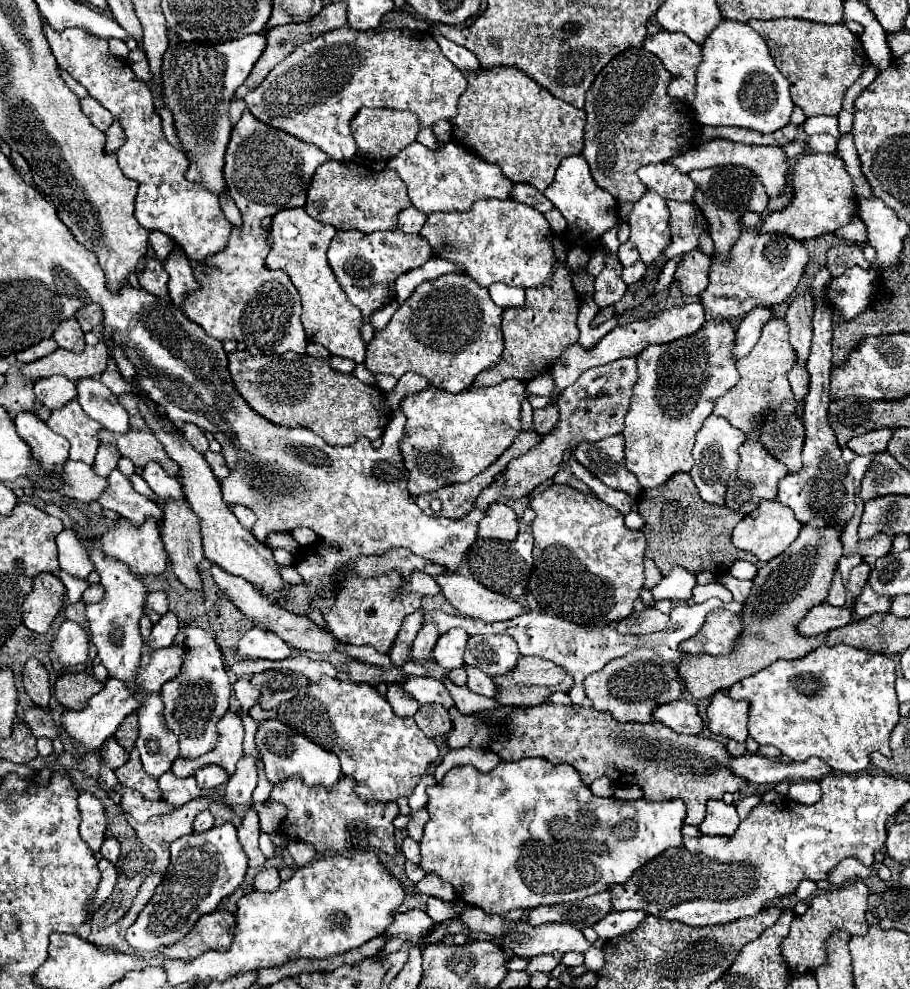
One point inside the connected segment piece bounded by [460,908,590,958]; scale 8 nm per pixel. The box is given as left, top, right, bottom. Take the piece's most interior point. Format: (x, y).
(518, 938)

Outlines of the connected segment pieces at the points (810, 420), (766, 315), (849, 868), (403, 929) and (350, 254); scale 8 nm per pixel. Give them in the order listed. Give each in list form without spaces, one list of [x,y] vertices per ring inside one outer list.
[[[824,266],[818,268],[818,272],[814,274],[814,280],[812,280],[814,338],[812,338],[810,358],[806,364],[808,374],[810,374],[810,392],[804,400],[804,418],[802,418],[804,428],[806,428],[806,440],[804,440],[804,450],[802,450],[804,464],[802,464],[800,472],[788,474],[786,478],[782,478],[780,488],[778,488],[778,502],[792,508],[792,512],[796,514],[796,520],[800,524],[814,526],[814,528],[826,528],[826,526],[844,528],[846,522],[854,516],[854,506],[856,506],[854,478],[848,472],[848,466],[840,456],[840,446],[836,442],[834,432],[828,422],[830,368],[832,368],[832,352],[830,352],[832,310],[830,310],[830,306],[826,306],[826,300],[822,298],[822,290],[826,290],[826,284],[830,284],[830,280],[832,280],[832,276]]]
[[[754,306],[754,310],[750,310],[750,314],[746,314],[746,318],[740,320],[738,332],[736,332],[736,346],[734,346],[734,358],[742,358],[746,356],[754,344],[760,338],[760,330],[766,322],[770,322],[774,318],[774,310],[766,310],[766,306]]]
[[[846,858],[834,870],[830,870],[828,881],[833,886],[840,886],[840,884],[844,884],[848,880],[854,880],[854,878],[864,880],[868,876],[870,876],[870,868],[866,868],[862,862],[854,860],[854,858]]]
[[[420,908],[408,910],[404,914],[396,914],[394,918],[396,918],[394,924],[386,930],[386,936],[390,940],[382,954],[398,952],[400,944],[418,942],[418,938],[422,938],[422,934],[428,934],[434,928],[434,920]]]
[[[398,228],[388,232],[372,232],[372,234],[362,234],[356,230],[336,232],[336,238],[328,248],[328,262],[336,274],[336,280],[346,292],[348,300],[362,310],[362,316],[366,320],[366,326],[362,330],[364,336],[368,332],[370,314],[382,308],[384,304],[390,304],[396,298],[394,280],[400,274],[422,266],[432,256],[434,252],[430,250],[428,242],[420,234],[406,234]]]

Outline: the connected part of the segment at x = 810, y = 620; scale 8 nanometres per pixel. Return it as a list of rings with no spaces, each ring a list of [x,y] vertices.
[[[824,602],[824,604],[814,606],[804,616],[804,620],[798,624],[798,632],[804,636],[818,636],[818,634],[826,634],[828,630],[842,628],[848,622],[852,622],[852,610],[836,608]]]

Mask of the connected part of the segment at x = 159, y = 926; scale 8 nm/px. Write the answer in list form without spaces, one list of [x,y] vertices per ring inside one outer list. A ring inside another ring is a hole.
[[[232,822],[214,826],[210,832],[182,836],[170,844],[170,852],[172,860],[162,884],[126,932],[128,944],[144,954],[160,952],[164,946],[182,940],[200,916],[214,912],[222,898],[242,886],[248,868],[248,858]]]

